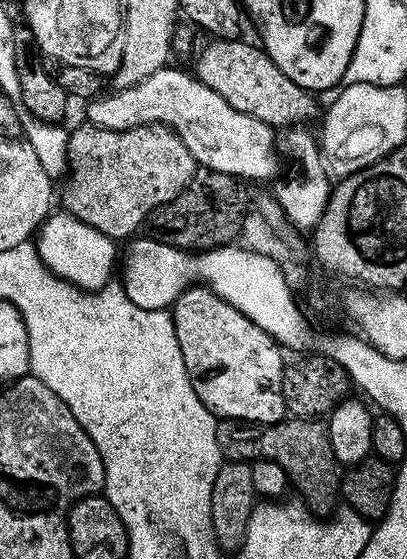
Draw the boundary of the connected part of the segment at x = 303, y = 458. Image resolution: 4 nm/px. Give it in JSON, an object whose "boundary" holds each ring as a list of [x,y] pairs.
{"boundary":[[[285,417],[284,421],[265,426],[259,431],[260,439],[256,446],[248,438],[224,438],[222,454],[228,460],[255,460],[259,457],[282,464],[291,489],[297,490],[299,501],[303,502],[313,514],[328,516],[337,509],[340,494],[341,471],[334,452],[330,448],[327,425],[319,418]]]}

